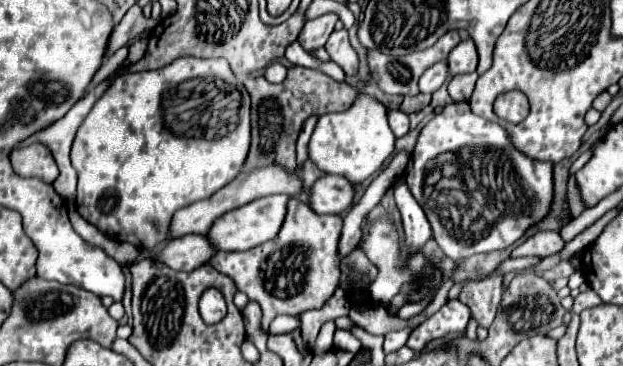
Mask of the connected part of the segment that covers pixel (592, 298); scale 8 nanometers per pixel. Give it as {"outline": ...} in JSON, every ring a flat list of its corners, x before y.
{"outline":[[589,289,589,291,583,291,583,293,579,293,577,297,575,297,575,303,573,303,573,313,581,313,583,309,587,309,587,307,595,307,595,305,599,305,601,303,601,299,599,299,599,295,593,291,593,289]]}

